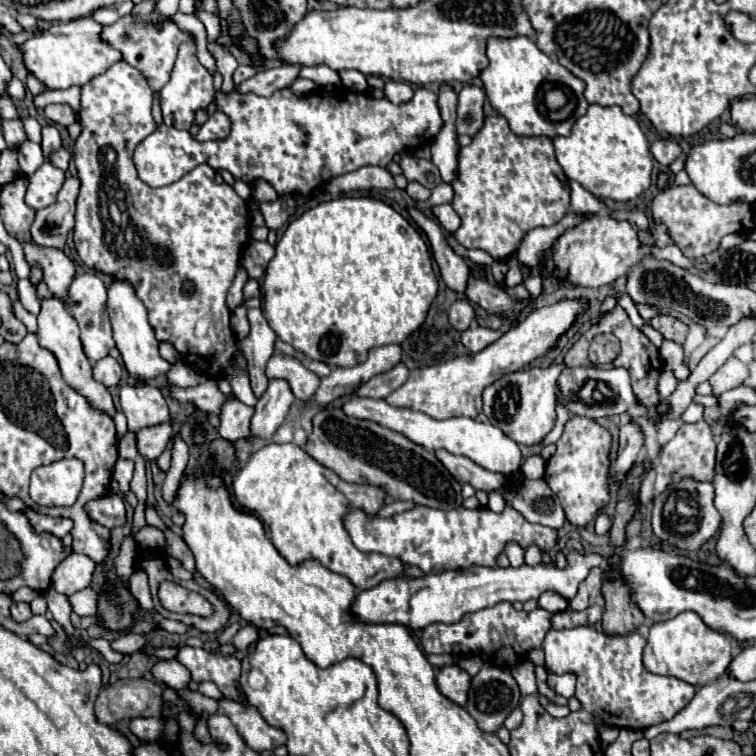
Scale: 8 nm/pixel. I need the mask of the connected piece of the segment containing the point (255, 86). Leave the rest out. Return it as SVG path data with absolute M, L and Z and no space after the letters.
M283 64L283 66L269 68L269 70L261 70L257 76L237 84L235 90L239 94L251 92L251 94L257 94L257 96L271 96L279 88L291 86L293 80L297 78L297 70L299 70L299 66L293 66L293 64Z

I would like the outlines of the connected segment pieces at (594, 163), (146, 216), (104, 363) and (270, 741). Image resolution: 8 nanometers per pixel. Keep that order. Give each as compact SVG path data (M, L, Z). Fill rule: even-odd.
M589 106L587 114L581 116L571 130L571 136L563 138L557 136L553 138L555 144L555 154L557 154L557 162L563 168L565 176L569 180L579 182L585 190L589 190L591 194L599 196L599 198L609 198L615 202L629 202L629 200L637 200L639 196L643 196L643 192L651 186L651 172L653 172L653 156L649 152L649 144L647 138L643 134L643 130L639 128L639 122L625 114L619 106Z
M127 62L113 64L105 74L81 88L79 122L83 130L73 148L75 166L81 178L73 228L75 250L87 268L133 284L137 298L149 312L149 324L155 330L157 342L171 344L183 360L197 366L207 378L225 378L227 366L247 368L239 340L229 324L231 310L227 306L227 290L239 268L241 246L249 240L249 206L231 186L215 184L215 170L205 164L169 186L147 186L133 166L133 150L157 128L151 108L153 90L147 78ZM185 282L193 284L191 292L183 290Z
M105 356L103 360L99 360L99 362L93 364L93 376L95 376L95 380L101 382L103 386L107 386L107 388L109 386L117 386L119 380L121 380L121 374L123 374L121 366L111 356Z
M223 698L219 702L217 712L231 718L231 722L237 726L241 738L245 740L245 744L255 752L275 750L279 746L285 746L285 742L287 742L285 732L269 726L253 706L241 706L237 702Z

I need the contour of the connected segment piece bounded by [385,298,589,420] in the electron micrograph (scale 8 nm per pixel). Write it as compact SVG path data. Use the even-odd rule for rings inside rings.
M585 298L561 300L553 306L537 308L521 324L505 332L497 342L489 344L485 350L477 354L459 356L437 366L411 370L409 380L393 394L389 394L385 402L397 408L411 408L417 412L425 412L435 420L445 420L455 416L477 418L477 414L481 412L481 394L489 384L493 384L505 374L523 370L533 360L549 354L557 346L557 340L573 326L577 316L581 316L587 310L589 310L589 300Z

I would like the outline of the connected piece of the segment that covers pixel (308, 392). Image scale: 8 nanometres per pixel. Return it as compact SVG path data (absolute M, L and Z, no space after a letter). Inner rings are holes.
M283 354L271 356L271 360L267 362L267 376L285 378L299 400L311 400L321 384L321 378L315 372L305 368L297 358Z

